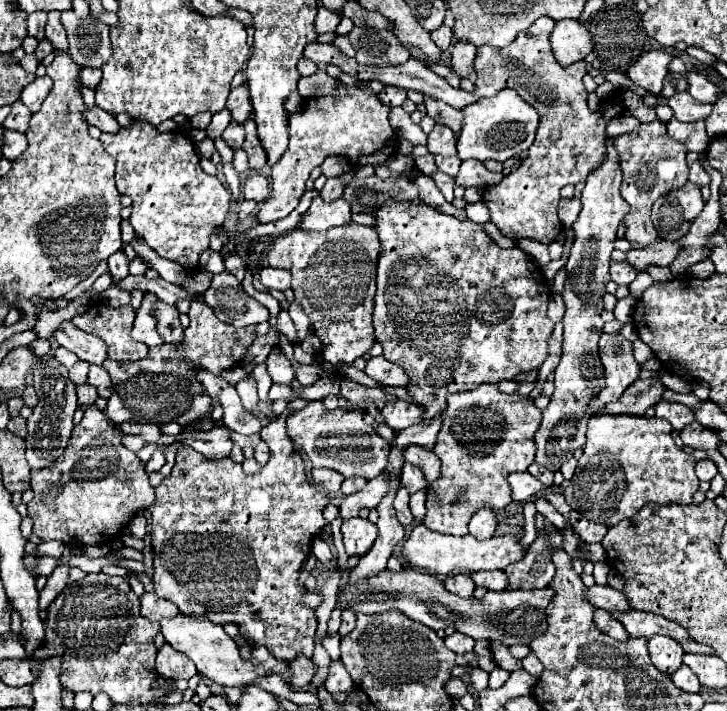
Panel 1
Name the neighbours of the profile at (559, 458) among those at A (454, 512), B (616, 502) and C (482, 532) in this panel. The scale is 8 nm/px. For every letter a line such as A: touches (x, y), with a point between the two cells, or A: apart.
A: touches (534, 436)
B: touches (585, 431)
C: apart

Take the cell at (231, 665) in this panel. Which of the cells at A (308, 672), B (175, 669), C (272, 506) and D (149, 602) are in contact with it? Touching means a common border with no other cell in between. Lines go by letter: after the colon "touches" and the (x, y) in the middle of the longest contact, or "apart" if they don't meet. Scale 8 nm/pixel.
A: touches (291, 672)
B: touches (184, 654)
C: touches (202, 617)
D: touches (169, 617)

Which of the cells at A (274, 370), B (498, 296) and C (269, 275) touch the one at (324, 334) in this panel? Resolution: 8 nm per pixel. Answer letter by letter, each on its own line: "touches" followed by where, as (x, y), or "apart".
A: apart
B: touches (375, 282)
C: touches (282, 269)

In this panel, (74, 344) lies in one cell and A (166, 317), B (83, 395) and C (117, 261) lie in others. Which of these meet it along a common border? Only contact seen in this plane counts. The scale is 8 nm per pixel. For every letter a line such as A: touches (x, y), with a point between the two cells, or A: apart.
A: apart
B: apart
C: apart

